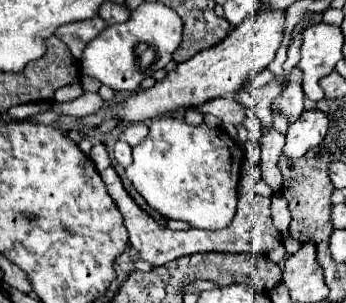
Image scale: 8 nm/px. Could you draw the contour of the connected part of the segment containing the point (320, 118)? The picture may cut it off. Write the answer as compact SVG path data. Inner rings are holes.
M318 109L304 111L300 119L288 127L282 155L290 159L302 157L308 149L318 147L322 143L326 131L328 131L328 117L322 111Z

